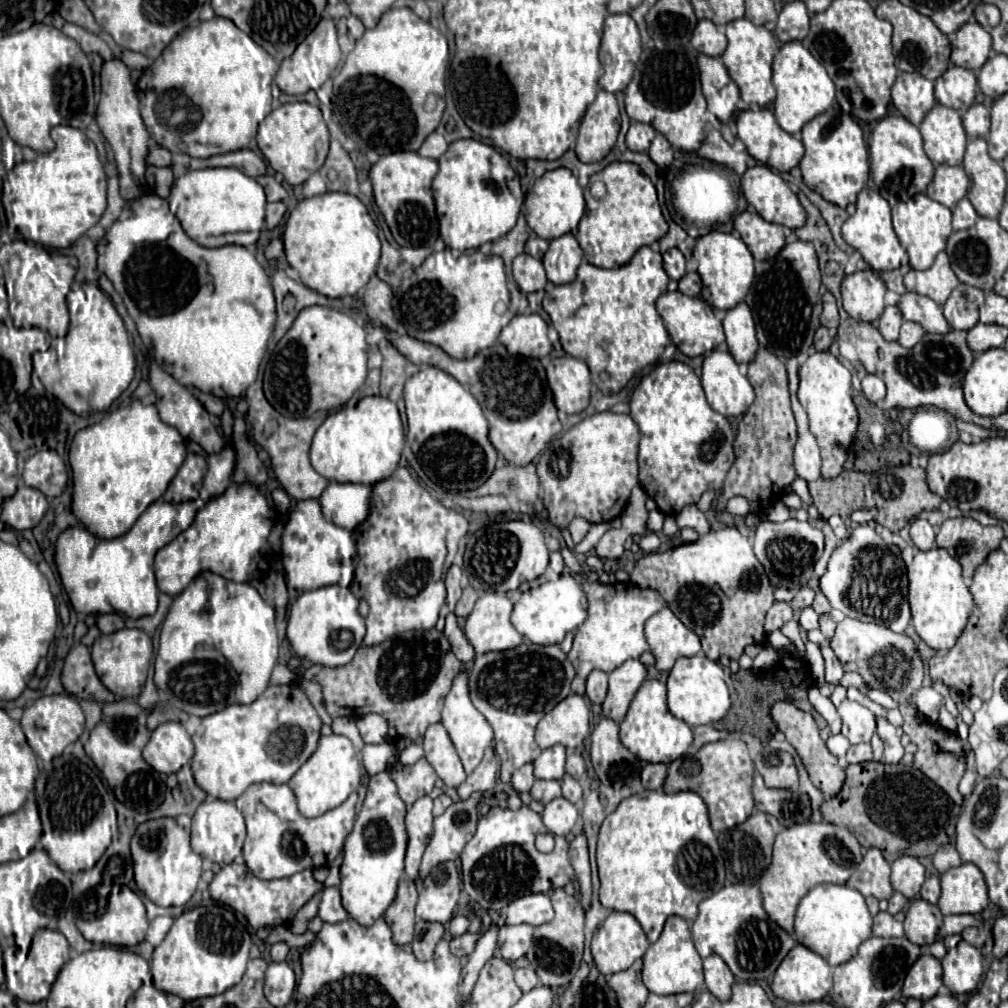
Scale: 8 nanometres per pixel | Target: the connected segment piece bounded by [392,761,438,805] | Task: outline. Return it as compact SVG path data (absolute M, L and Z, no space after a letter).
M418 761L412 765L412 773L392 773L392 779L398 785L398 793L404 803L412 805L416 799L430 795L438 775L428 761Z

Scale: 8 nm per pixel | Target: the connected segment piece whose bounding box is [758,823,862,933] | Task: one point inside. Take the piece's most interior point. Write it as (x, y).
(807, 854)

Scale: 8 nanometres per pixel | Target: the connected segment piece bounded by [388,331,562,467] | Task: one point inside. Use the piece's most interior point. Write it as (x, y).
(513, 391)

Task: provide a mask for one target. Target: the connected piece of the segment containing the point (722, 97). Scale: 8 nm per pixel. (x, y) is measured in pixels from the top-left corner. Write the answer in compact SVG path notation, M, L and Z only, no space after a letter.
M698 55L698 69L708 111L714 113L722 123L730 121L738 111L736 107L740 101L738 85L730 79L724 63L718 57Z

